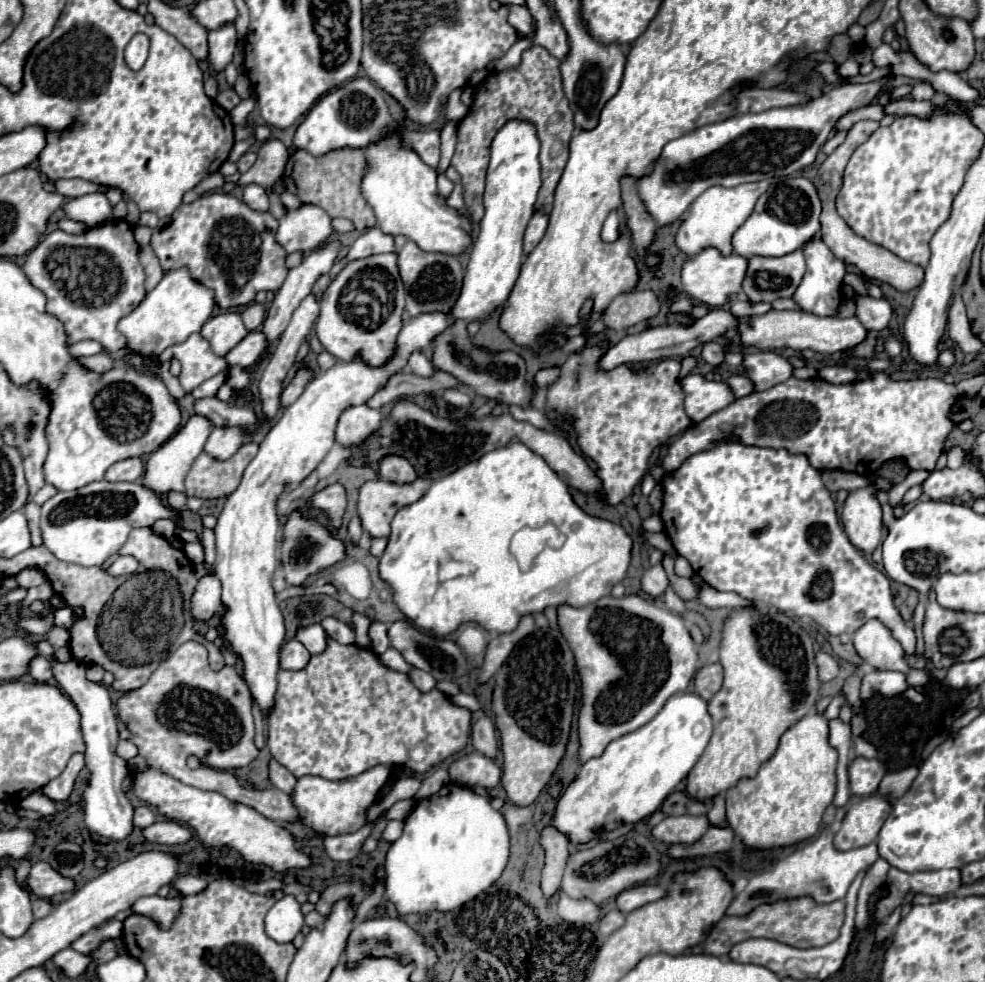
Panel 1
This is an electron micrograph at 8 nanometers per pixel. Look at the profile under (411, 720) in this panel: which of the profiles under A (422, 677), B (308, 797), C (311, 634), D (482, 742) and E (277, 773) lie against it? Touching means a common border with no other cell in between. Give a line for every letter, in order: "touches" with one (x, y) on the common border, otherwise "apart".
A: touches (417, 686)
B: touches (344, 778)
C: touches (323, 649)
D: touches (470, 731)
E: touches (285, 767)

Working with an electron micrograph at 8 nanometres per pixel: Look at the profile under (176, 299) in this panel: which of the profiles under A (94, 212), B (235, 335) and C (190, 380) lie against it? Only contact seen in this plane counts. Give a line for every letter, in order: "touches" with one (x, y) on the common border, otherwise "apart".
A: apart
B: touches (204, 322)
C: touches (178, 342)

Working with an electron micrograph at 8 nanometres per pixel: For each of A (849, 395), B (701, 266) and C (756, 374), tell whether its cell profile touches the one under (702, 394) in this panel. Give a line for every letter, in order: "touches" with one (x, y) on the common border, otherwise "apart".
A: touches (713, 413)
B: apart
C: apart

